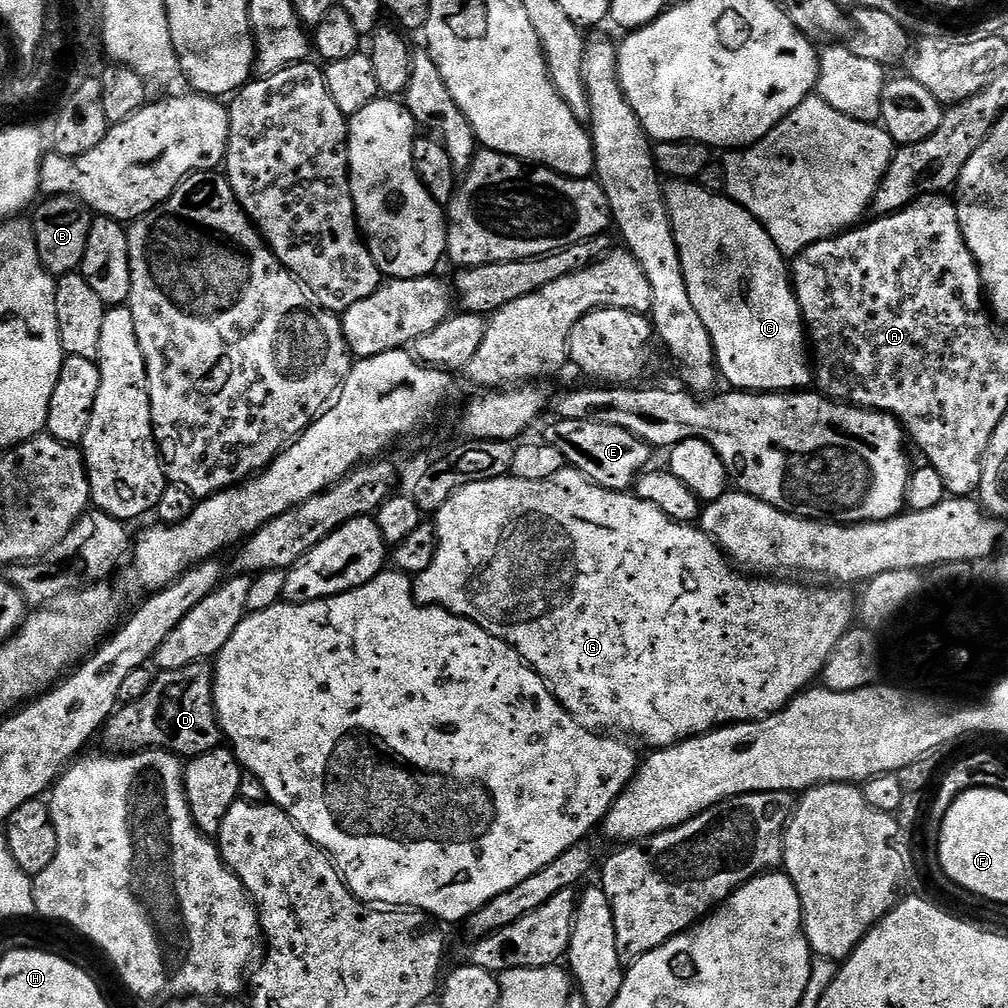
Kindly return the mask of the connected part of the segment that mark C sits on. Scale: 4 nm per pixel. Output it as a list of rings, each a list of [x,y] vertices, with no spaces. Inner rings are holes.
[[[673,180],[664,188],[664,201],[668,207],[668,217],[672,223],[672,233],[674,242],[678,246],[678,254],[682,262],[684,271],[684,281],[686,290],[690,294],[690,302],[702,318],[702,326],[712,339],[712,352],[716,356],[716,368],[724,375],[725,385],[742,392],[794,392],[804,390],[813,383],[814,377],[810,367],[810,352],[806,347],[806,333],[804,330],[804,319],[800,317],[800,307],[796,301],[796,293],[792,290],[792,281],[790,279],[790,268],[786,263],[786,258],[774,246],[770,234],[756,219],[751,216],[740,204],[736,204],[727,195],[717,194],[715,191],[708,191],[696,182],[690,180]]]

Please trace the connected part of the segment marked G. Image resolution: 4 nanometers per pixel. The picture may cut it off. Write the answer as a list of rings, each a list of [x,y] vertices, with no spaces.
[[[565,466],[558,474],[554,474],[550,478],[546,478],[542,482],[526,482],[520,480],[517,476],[506,475],[499,476],[497,480],[479,480],[473,484],[464,484],[458,489],[453,496],[444,503],[441,508],[437,508],[434,513],[434,527],[436,529],[436,553],[434,554],[430,566],[426,566],[426,570],[418,573],[412,580],[412,595],[417,604],[425,606],[439,606],[452,612],[456,616],[461,616],[467,620],[473,620],[478,626],[482,626],[482,630],[486,630],[490,634],[494,634],[494,638],[498,638],[502,642],[506,642],[516,653],[524,659],[524,663],[529,664],[535,672],[538,673],[544,681],[550,685],[550,691],[555,696],[556,701],[568,711],[571,716],[578,721],[583,728],[590,728],[593,732],[619,734],[624,738],[631,738],[633,741],[641,740],[648,747],[648,750],[657,748],[670,748],[673,744],[689,740],[691,736],[702,736],[706,732],[712,731],[714,728],[721,727],[725,724],[745,724],[748,720],[761,720],[767,716],[774,715],[775,712],[785,708],[788,701],[794,696],[800,695],[813,683],[812,680],[821,675],[824,668],[824,662],[828,657],[830,650],[838,644],[838,638],[842,638],[842,634],[846,634],[850,625],[854,620],[854,596],[850,591],[841,590],[836,586],[820,586],[824,588],[807,588],[807,583],[793,582],[788,578],[757,578],[752,574],[745,574],[737,570],[730,563],[727,556],[720,551],[716,541],[711,540],[709,536],[698,526],[692,524],[676,524],[668,516],[662,514],[660,510],[653,504],[642,502],[635,494],[628,492],[611,492],[602,486],[593,484],[591,480],[584,479],[581,472],[576,469]]]

